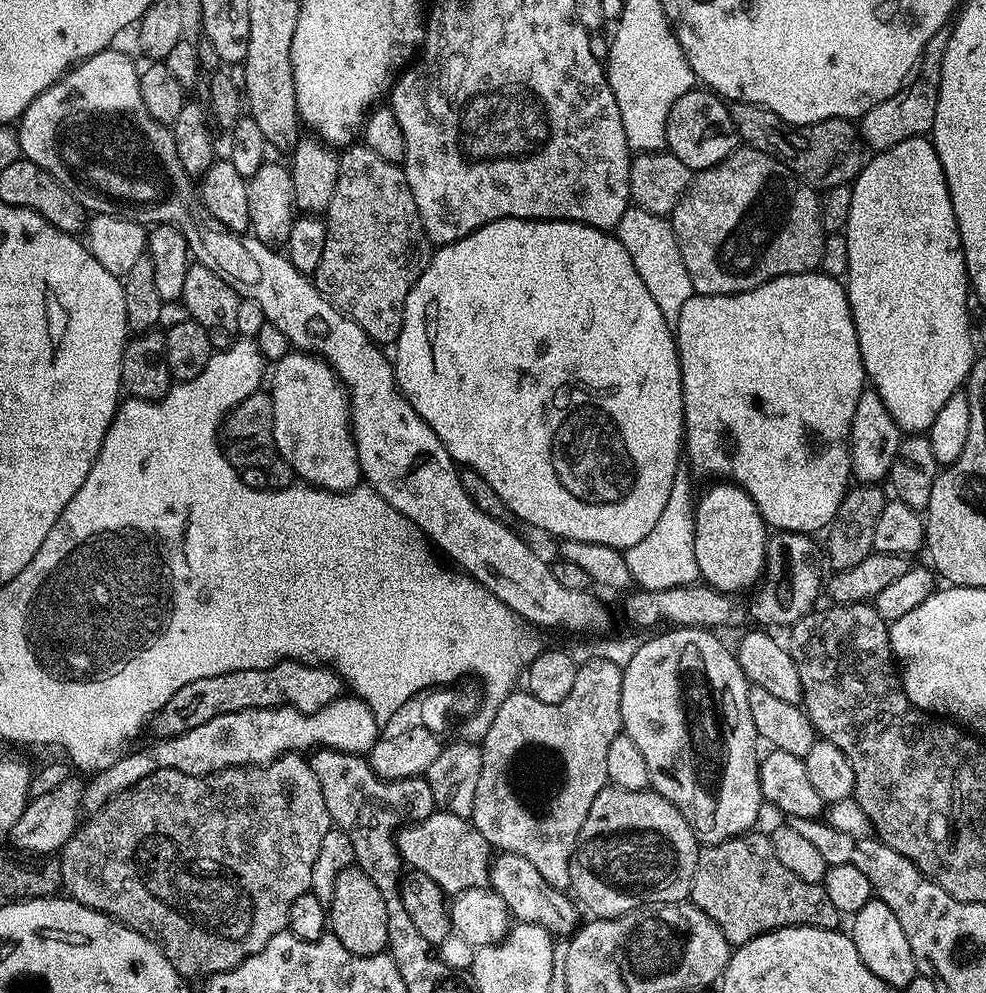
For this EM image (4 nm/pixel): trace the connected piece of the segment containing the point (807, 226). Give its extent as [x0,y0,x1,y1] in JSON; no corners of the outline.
[670,146,826,296]

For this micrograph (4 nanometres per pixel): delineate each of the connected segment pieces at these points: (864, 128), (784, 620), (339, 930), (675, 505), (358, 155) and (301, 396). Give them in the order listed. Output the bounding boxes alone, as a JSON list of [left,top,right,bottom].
[[858,27,948,153],[748,530,822,630],[326,866,387,956],[623,462,700,589],[314,142,434,345],[270,350,362,492]]

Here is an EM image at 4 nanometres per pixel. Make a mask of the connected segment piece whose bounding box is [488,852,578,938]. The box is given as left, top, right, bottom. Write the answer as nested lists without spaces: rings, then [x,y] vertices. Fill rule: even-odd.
[[[500,852],[488,869],[488,884],[499,894],[502,902],[506,902],[509,913],[519,923],[537,924],[545,928],[547,932],[557,937],[564,936],[563,938],[571,937],[576,931],[578,908],[573,897],[567,891],[550,886],[550,882],[546,882],[546,878],[538,874],[535,866],[531,862],[526,862],[526,858],[518,854]]]

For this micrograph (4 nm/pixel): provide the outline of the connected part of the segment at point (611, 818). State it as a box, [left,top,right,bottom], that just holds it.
[570,786,701,920]

